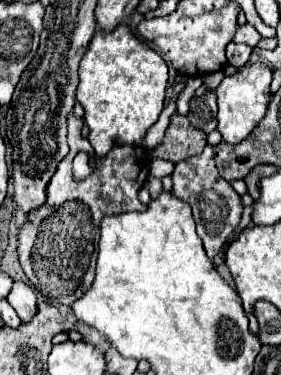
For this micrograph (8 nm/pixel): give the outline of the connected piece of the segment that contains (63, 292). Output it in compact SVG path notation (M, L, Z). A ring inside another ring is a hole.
M71 113L67 125L71 151L59 163L47 185L47 201L39 209L31 211L29 221L21 223L17 231L17 253L25 275L43 297L59 305L71 305L91 287L99 247L99 225L103 217L145 209L145 205L139 203L137 193L149 177L151 161L151 155L143 147L113 147L107 157L97 159L93 147L81 135L83 119L77 119ZM79 151L89 153L93 169L93 173L83 181L75 181L71 173L71 161Z

